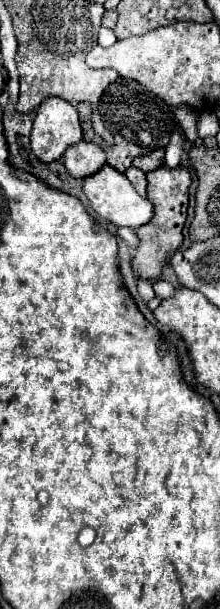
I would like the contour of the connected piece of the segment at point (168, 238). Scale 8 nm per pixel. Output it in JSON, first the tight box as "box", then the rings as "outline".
{"box":[131,166,191,280],"outline":[[[161,166],[159,170],[153,170],[147,174],[147,198],[155,208],[153,218],[139,226],[135,234],[139,236],[139,246],[133,252],[131,266],[137,272],[139,278],[143,280],[159,280],[163,272],[163,264],[171,252],[175,252],[183,244],[183,224],[187,220],[187,202],[189,202],[189,184],[191,184],[191,174],[187,168],[175,168],[169,170]]]}

